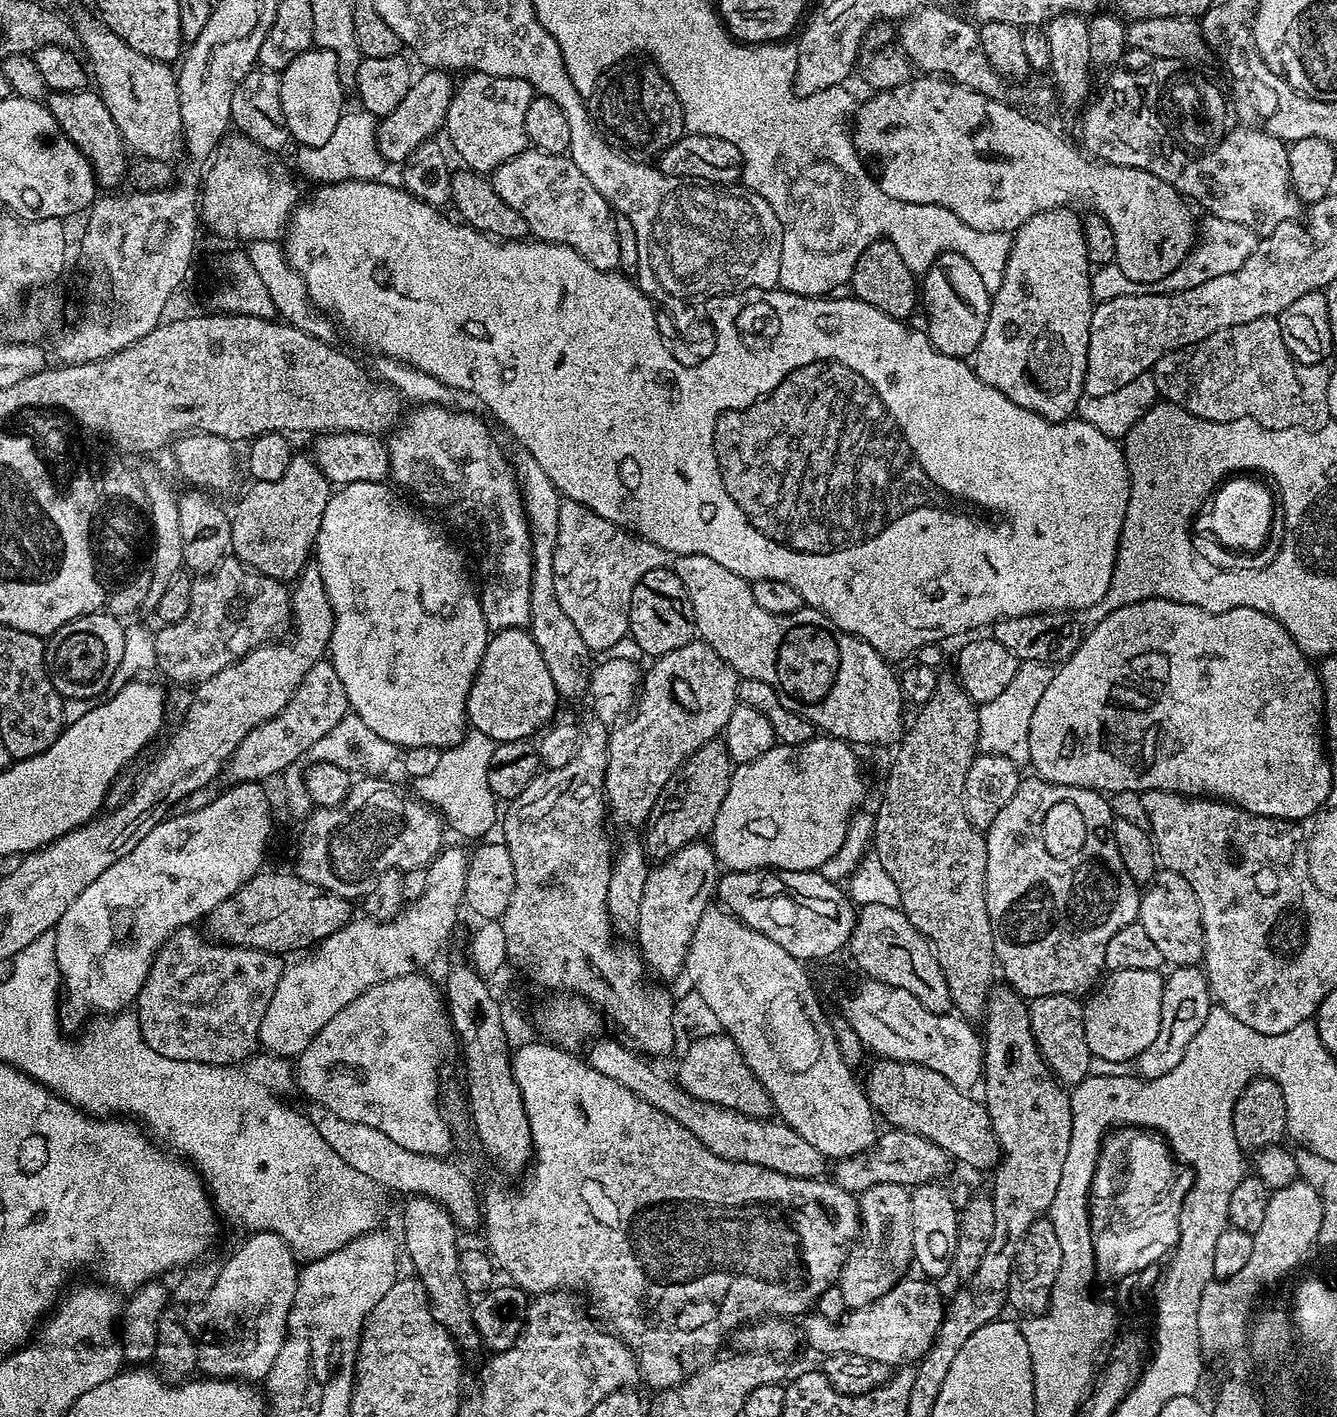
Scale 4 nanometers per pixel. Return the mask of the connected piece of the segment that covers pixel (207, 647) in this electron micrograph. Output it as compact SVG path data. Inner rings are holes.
M226 558L212 572L193 579L186 618L155 629L156 668L176 684L198 685L252 649L275 641L291 619L292 594L285 581L255 572L241 560Z

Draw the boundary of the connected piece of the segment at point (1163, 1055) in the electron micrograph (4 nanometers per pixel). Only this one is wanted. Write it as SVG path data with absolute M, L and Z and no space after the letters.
M1199 967L1171 969L1172 973L1164 976L1162 990L1162 1022L1158 1026L1158 1035L1154 1042L1142 1050L1142 1054L1134 1061L1135 1071L1145 1080L1162 1078L1162 1074L1170 1074L1174 1066L1182 1062L1182 1054L1186 1054L1186 1046L1194 1042L1194 1034L1202 1030L1202 1022L1206 1022L1206 1014L1214 1007L1214 997L1208 987L1208 977Z

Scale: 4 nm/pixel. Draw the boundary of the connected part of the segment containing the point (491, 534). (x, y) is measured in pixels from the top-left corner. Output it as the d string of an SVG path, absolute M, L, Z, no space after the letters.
M423 403L412 409L386 440L391 479L417 496L429 513L437 512L454 531L461 532L480 555L478 595L489 629L527 629L532 547L520 486L509 457L492 437L489 421L476 416L480 414L475 411Z

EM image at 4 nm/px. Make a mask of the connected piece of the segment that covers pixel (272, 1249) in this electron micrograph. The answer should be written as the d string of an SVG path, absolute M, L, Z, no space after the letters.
M252 1232L249 1237L228 1261L220 1264L214 1290L191 1309L192 1317L186 1320L189 1329L204 1328L204 1337L196 1345L196 1367L208 1378L267 1381L288 1334L288 1315L298 1275L297 1257L277 1232Z

